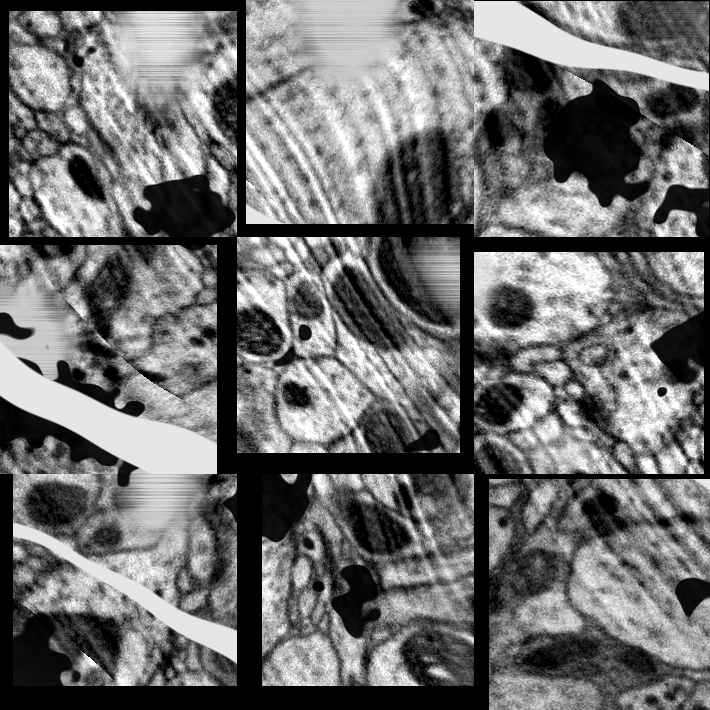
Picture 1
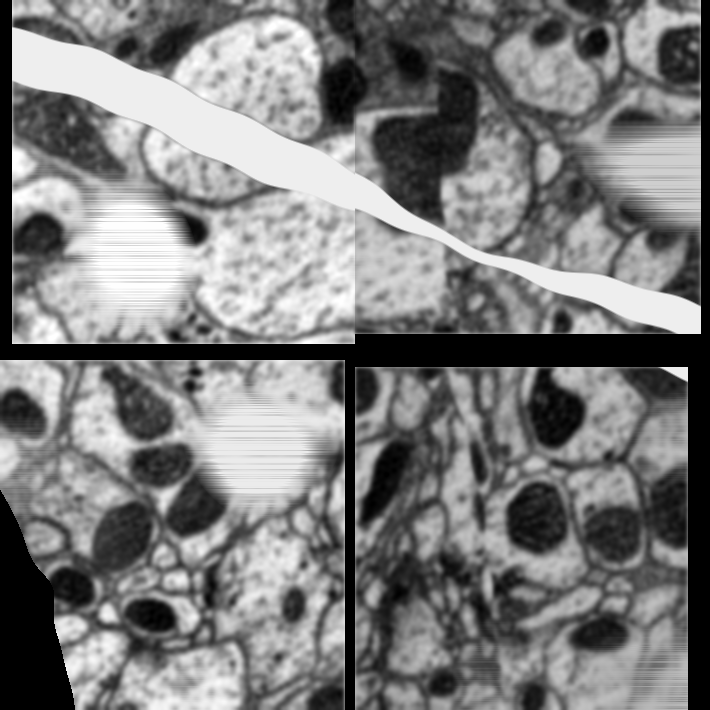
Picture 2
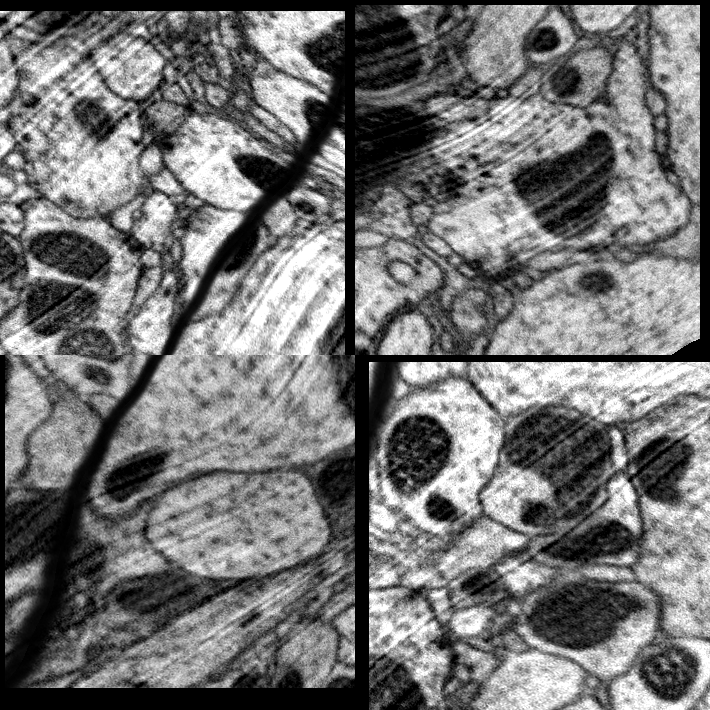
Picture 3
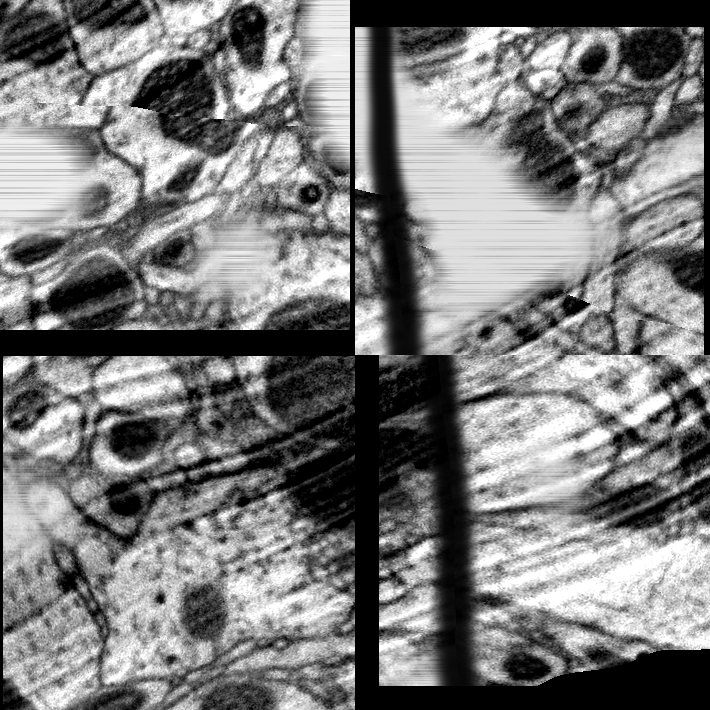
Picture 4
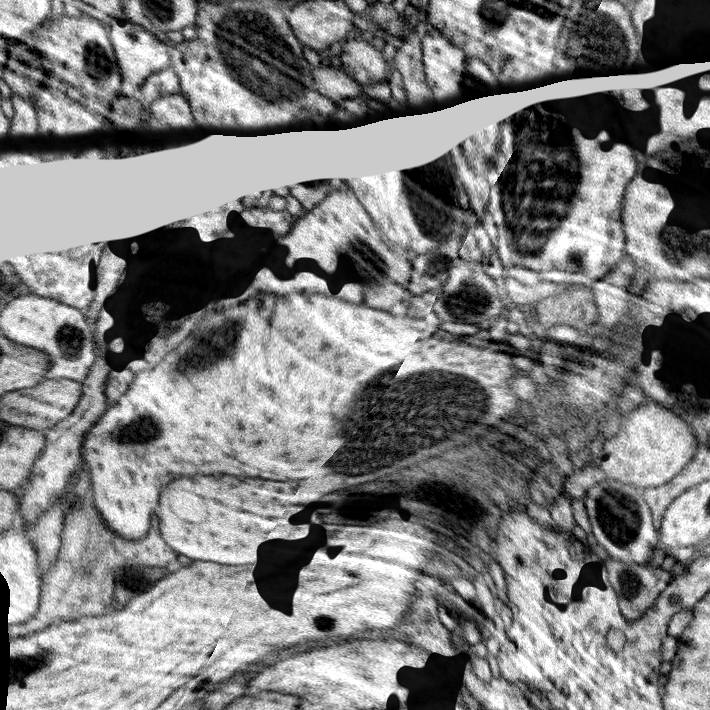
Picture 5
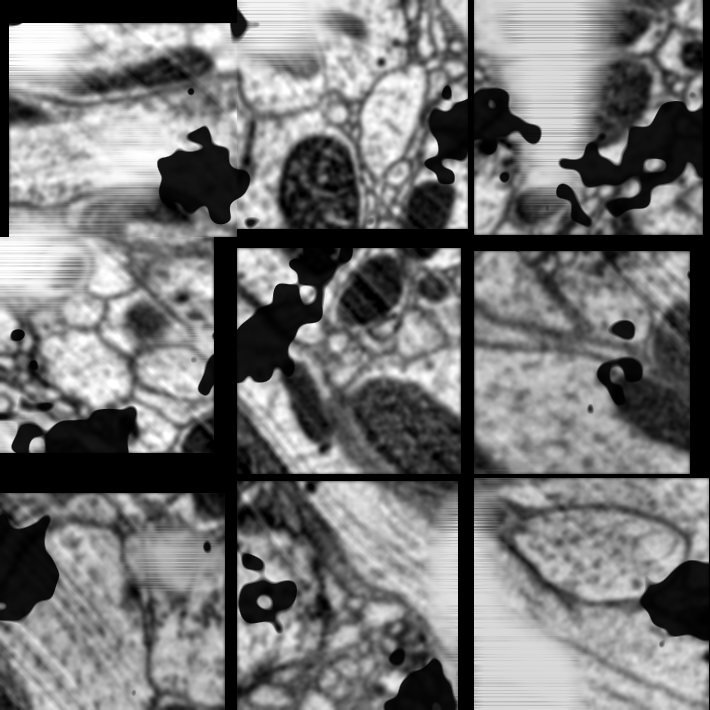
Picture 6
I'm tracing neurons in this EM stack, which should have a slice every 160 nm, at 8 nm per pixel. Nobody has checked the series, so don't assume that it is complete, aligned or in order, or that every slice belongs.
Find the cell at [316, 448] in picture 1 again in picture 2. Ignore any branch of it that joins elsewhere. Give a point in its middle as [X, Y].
[588, 245]

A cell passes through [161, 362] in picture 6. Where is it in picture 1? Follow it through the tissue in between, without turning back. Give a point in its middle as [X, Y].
[42, 481]

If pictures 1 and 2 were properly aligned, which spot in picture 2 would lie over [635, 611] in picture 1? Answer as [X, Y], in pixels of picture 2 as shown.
[207, 79]

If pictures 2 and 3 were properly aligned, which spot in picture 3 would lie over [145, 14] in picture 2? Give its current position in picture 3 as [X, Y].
[171, 623]

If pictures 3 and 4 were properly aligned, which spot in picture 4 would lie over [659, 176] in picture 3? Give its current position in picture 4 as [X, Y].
[115, 632]

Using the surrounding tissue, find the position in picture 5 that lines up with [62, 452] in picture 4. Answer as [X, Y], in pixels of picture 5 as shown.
[679, 535]

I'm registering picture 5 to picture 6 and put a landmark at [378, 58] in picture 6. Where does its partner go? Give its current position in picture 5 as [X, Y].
[479, 25]

